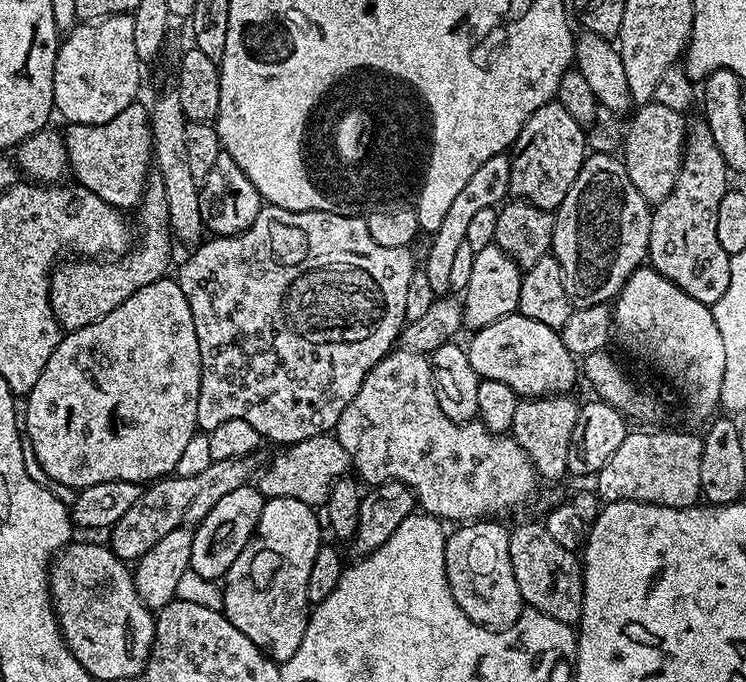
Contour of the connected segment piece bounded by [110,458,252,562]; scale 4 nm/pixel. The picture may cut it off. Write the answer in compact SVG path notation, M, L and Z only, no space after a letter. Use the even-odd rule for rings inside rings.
M241 458L238 460L214 460L210 466L206 466L206 470L202 470L200 474L193 476L173 475L171 478L161 478L151 486L145 487L140 493L138 502L134 502L134 506L130 506L130 510L126 510L126 514L122 514L122 518L118 518L118 522L112 525L110 535L110 547L118 559L125 562L135 562L140 559L142 554L146 554L146 550L150 550L150 546L154 546L154 542L166 538L166 534L170 534L172 530L188 526L195 526L206 518L206 514L210 514L210 510L214 510L214 506L218 502L218 498L226 498L226 494L230 494L230 490L238 490L245 487L249 483L248 480L252 476L251 459Z

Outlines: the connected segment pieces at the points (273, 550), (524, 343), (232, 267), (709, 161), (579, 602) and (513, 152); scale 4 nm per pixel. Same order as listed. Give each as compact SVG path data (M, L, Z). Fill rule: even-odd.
M273 496L265 499L256 535L249 540L242 554L234 558L222 584L224 617L242 634L246 634L246 638L250 638L254 646L258 646L266 656L277 662L288 660L295 654L308 625L310 603L307 598L307 582L315 555L322 543L320 520L312 512L315 512L313 505L298 502L298 498Z
M513 314L494 322L490 326L479 329L475 333L472 345L467 345L466 351L470 358L470 366L474 366L477 374L486 380L506 382L510 390L516 392L520 398L556 398L561 394L568 394L576 384L578 376L578 360L564 345L561 333L550 326L542 326L542 322L534 322L534 318L526 318Z
M261 207L258 218L248 231L238 236L218 236L208 238L195 249L192 258L180 268L178 283L182 294L186 294L186 302L190 302L190 314L194 318L194 330L198 334L198 350L200 351L200 393L198 394L199 431L207 434L214 426L222 426L222 422L230 422L234 418L242 418L260 432L261 437L278 440L283 446L291 446L300 440L309 440L312 436L328 434L335 429L342 410L358 394L362 382L368 372L379 360L383 360L393 351L397 343L400 329L406 321L406 290L410 287L410 278L417 272L418 264L412 257L411 247L378 246L374 238L370 238L368 221L362 216L343 216L330 214L327 210L315 212L291 212L285 208Z
M698 118L693 124L687 125L680 173L676 175L670 194L651 209L652 225L648 235L647 263L660 276L674 282L674 286L681 288L690 298L709 306L716 304L718 298L726 294L726 286L730 286L730 258L718 243L718 206L730 190L728 179L730 173L714 142L714 134L708 129L707 121Z
M543 523L520 524L511 529L510 560L518 590L529 609L558 618L558 622L579 625L584 612L584 565L573 549L558 546L554 538L544 529Z
M559 102L543 104L538 110L534 110L532 116L527 117L518 134L515 144L510 149L510 184L509 193L517 200L525 200L527 204L533 204L536 208L555 210L560 207L562 198L566 198L566 190L574 186L574 178L578 178L580 167L586 159L586 132L580 128L570 114L566 114Z

